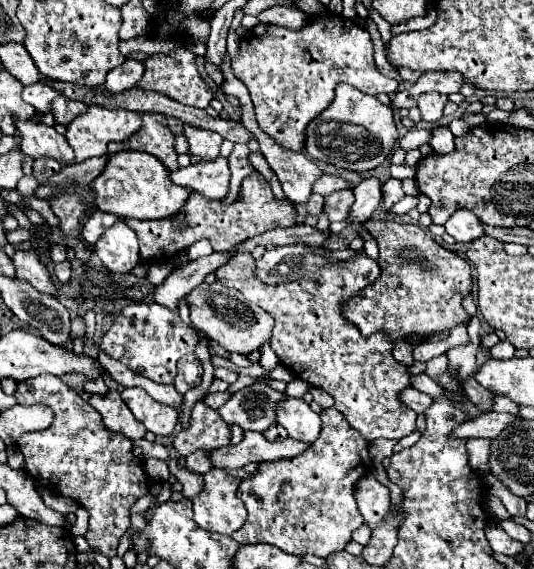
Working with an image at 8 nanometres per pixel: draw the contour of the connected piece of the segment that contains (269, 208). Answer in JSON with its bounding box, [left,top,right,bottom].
[126,172,296,262]

